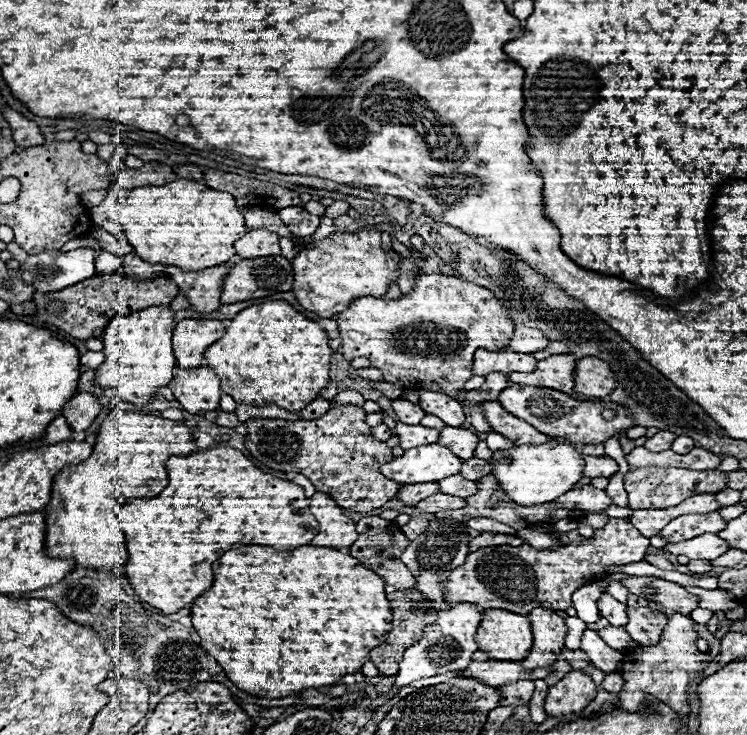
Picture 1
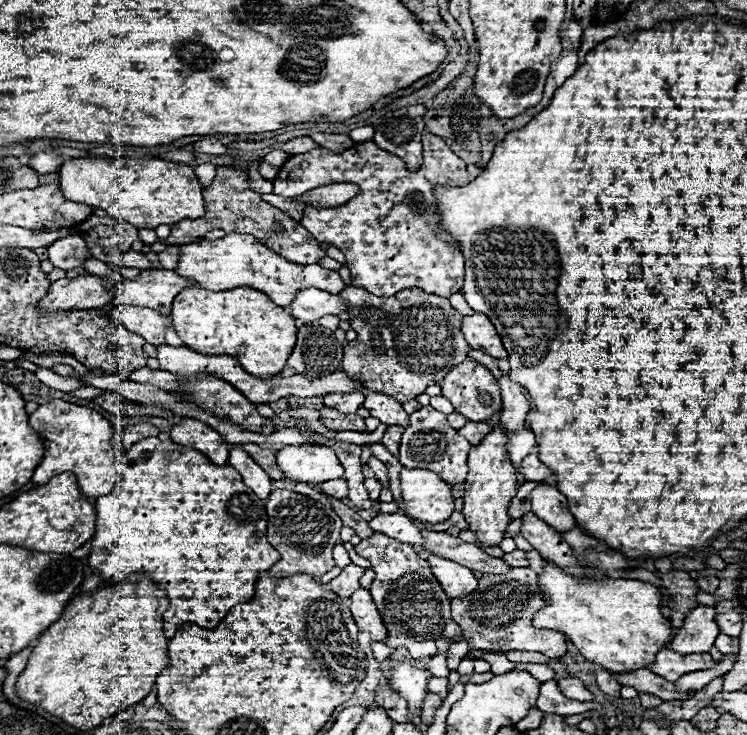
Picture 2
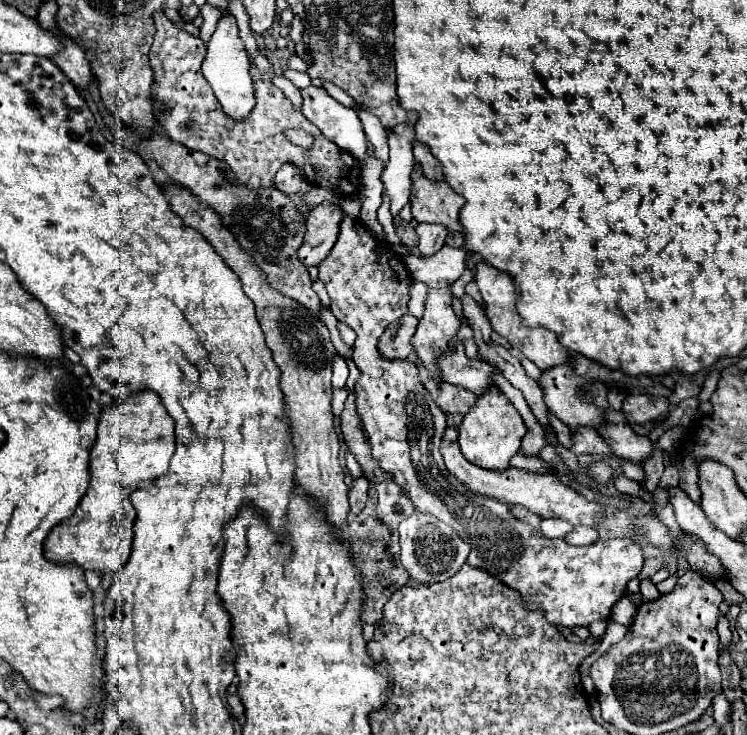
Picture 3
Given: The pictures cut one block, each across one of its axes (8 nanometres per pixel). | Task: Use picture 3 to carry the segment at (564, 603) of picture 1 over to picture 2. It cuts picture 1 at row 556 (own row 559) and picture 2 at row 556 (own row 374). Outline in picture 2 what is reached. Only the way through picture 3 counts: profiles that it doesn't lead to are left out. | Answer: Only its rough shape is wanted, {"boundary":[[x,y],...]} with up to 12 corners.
{"boundary":[[356,544],[386,644],[412,658],[462,636],[448,596],[410,544]]}

